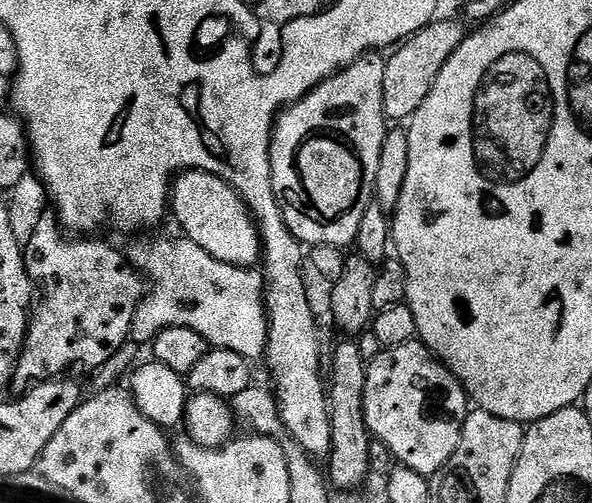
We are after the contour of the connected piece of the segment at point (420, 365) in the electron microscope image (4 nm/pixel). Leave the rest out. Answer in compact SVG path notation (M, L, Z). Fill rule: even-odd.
M411 341L404 345L398 345L396 348L385 347L379 352L381 355L377 357L376 360L369 362L367 364L367 375L365 377L365 389L364 389L364 417L365 425L368 427L369 432L377 440L380 440L388 447L388 451L393 460L399 461L403 466L414 469L425 477L431 477L440 468L447 463L449 457L454 453L454 449L458 449L458 441L460 440L460 434L464 428L464 423L468 419L468 413L470 410L470 396L467 391L464 390L463 383L456 380L455 375L440 362L439 359L433 355L430 348L424 346L423 343L419 341Z

